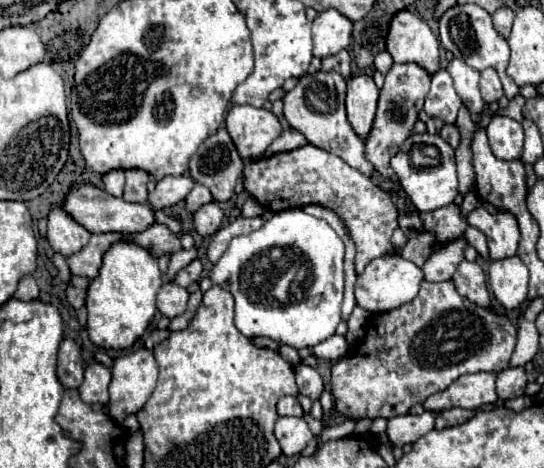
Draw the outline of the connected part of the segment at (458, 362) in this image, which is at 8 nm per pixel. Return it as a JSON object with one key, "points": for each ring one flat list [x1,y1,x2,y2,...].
{"points":[[422,281,420,283,420,291,418,295,410,301,410,303,404,303,402,307,396,307,396,309,390,309,386,313,374,313,370,315,368,323,366,323,366,335,364,335,364,341,356,341,350,349,350,355,342,357,340,361,336,361,332,365,332,377,330,377,330,385,332,385,332,393,334,393,334,405,336,405,336,411,340,411,342,415,346,417,352,417,352,419,364,419,364,417,370,417,370,419,376,419,376,417,384,417,384,419,390,419,390,417,396,417,396,415,404,415,408,413,408,409,416,403,424,403,426,397,430,397,432,393,438,393,438,391,444,391,452,381,456,381,460,375,464,373,478,373,478,371,494,371,494,373,500,373,502,369,508,367,508,361,510,361,510,355,514,351,514,345,516,345,516,327,508,321,508,317,492,311,492,309,484,309,484,307,478,307,474,303,470,303,466,297,460,297,456,293,456,287,452,285,452,281,442,281,442,283,430,283,430,281]]}

